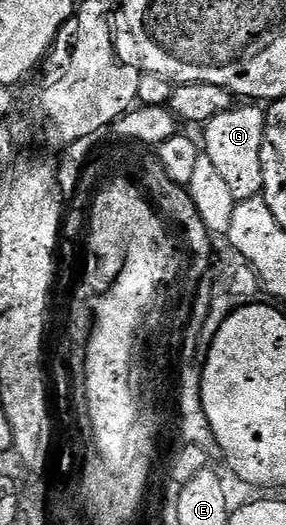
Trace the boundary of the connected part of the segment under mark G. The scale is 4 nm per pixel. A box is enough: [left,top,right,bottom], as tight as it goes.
[203,103,266,202]

